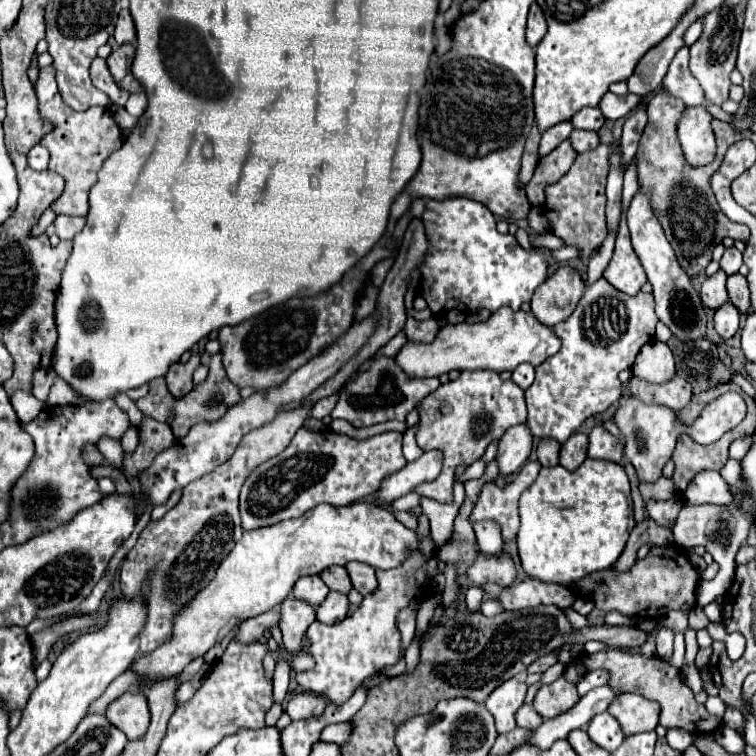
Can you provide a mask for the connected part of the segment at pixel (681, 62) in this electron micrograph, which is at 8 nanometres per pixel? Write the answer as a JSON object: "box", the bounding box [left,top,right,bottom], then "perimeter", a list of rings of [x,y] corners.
{"box":[663,46,703,106],"perimeter":[[[683,46],[675,54],[669,72],[663,80],[663,90],[669,90],[673,96],[681,98],[687,106],[703,104],[703,90],[689,72],[689,46]]]}

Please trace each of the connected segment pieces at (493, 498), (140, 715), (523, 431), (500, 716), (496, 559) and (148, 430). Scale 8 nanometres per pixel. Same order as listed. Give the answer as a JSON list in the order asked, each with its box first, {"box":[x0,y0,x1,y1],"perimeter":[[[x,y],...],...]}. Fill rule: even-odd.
[{"box":[471,462,541,540],"perimeter":[[[527,462],[519,474],[513,476],[505,488],[499,488],[495,482],[485,484],[479,496],[479,502],[473,508],[471,520],[495,520],[503,528],[503,540],[511,540],[519,528],[517,502],[523,490],[527,490],[541,470],[539,462]]]},{"box":[107,692,149,740],"perimeter":[[[125,692],[107,706],[107,718],[125,732],[129,740],[137,740],[149,726],[149,706],[143,692]]]},{"box":[497,426,531,478],"perimeter":[[[513,426],[509,428],[497,446],[497,466],[499,466],[499,476],[509,478],[511,474],[515,474],[529,458],[531,454],[531,436],[527,434],[527,426]]]},{"box":[485,677,527,734],"perimeter":[[[514,677],[495,688],[491,696],[485,700],[487,710],[495,718],[499,734],[511,732],[515,728],[515,712],[523,706],[526,693],[527,684]]]},{"box":[465,548,517,588],"perimeter":[[[477,548],[477,558],[469,564],[465,574],[475,586],[485,586],[489,582],[495,582],[501,588],[509,588],[517,578],[513,558],[507,552],[495,556],[495,554],[483,554],[479,548]]]},{"box":[125,418,175,474],"perimeter":[[[143,418],[139,426],[139,446],[131,456],[125,456],[125,470],[129,474],[141,474],[151,466],[153,458],[175,442],[171,428],[165,422]]]}]

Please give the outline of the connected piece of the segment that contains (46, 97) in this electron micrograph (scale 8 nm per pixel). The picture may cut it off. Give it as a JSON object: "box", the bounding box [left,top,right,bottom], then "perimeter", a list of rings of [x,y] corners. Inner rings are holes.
{"box":[33,66,123,216],"perimeter":[[[53,66],[39,70],[39,78],[33,84],[33,88],[35,88],[35,94],[39,98],[41,116],[55,124],[55,130],[49,132],[45,140],[41,140],[41,144],[51,152],[49,170],[61,174],[67,182],[65,192],[59,196],[57,202],[53,202],[53,208],[57,214],[85,216],[89,212],[87,196],[89,196],[91,186],[97,182],[97,172],[99,172],[101,164],[109,158],[111,152],[115,152],[123,144],[121,130],[107,108],[95,106],[95,108],[85,110],[85,112],[69,110],[69,106],[65,106],[61,100]]]}

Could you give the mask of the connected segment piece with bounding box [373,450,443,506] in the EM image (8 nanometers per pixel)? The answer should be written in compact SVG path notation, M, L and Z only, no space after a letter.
M439 450L423 452L415 462L407 462L401 470L389 474L381 482L379 490L375 492L373 504L387 506L395 498L411 492L421 482L435 480L439 476L439 472L441 472L441 462L443 462L443 458L441 458L441 452Z

